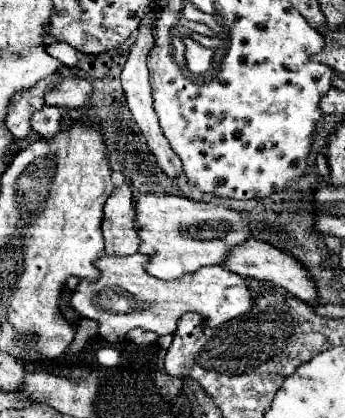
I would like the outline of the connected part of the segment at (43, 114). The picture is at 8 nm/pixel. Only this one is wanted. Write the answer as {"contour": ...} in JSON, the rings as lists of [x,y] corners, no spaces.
{"contour":[[[44,104],[42,110],[36,110],[30,118],[30,124],[32,124],[32,130],[36,130],[40,136],[44,138],[50,138],[58,132],[60,128],[60,118],[62,118],[62,112],[56,108],[56,106],[48,106]]]}

